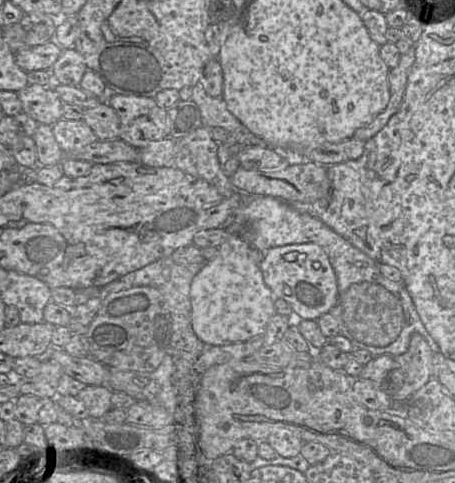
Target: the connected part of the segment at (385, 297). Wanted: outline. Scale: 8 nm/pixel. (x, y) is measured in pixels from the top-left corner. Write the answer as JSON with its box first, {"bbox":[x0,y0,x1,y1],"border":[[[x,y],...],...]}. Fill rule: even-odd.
{"bbox":[229,195,439,357],"border":[[[248,195],[229,220],[229,233],[239,235],[259,252],[264,253],[276,246],[315,243],[327,253],[338,285],[338,298],[329,313],[338,321],[340,335],[351,342],[353,350],[364,349],[374,357],[395,357],[409,349],[412,335],[418,333],[426,339],[433,352],[438,351],[439,345],[425,328],[403,283],[385,278],[379,271],[380,263],[353,246],[318,218],[299,212],[290,203],[275,197]]]}

